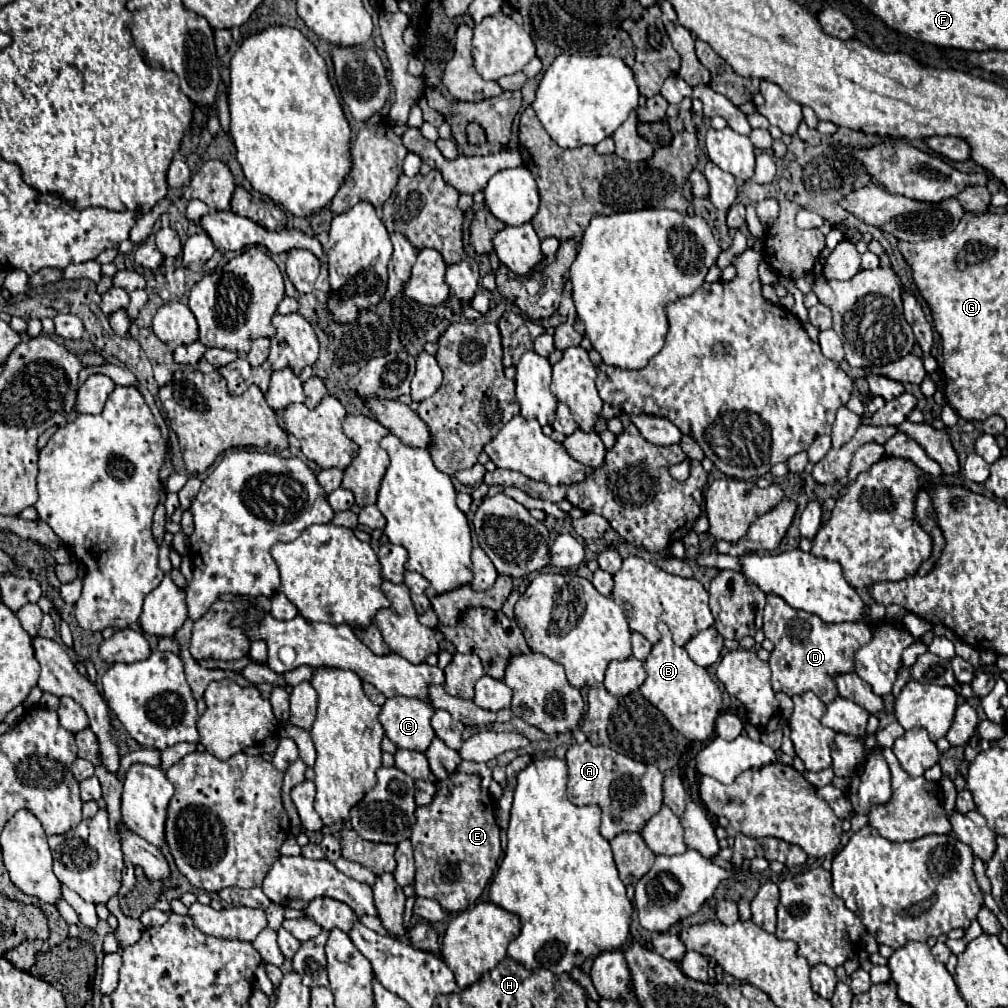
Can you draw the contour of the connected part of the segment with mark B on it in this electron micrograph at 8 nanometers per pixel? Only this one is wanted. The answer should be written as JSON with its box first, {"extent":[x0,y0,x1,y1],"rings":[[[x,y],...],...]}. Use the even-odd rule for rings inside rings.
{"extent":[640,623,722,741],"rings":[[[660,623],[662,639],[652,647],[650,655],[644,661],[648,673],[646,681],[640,687],[644,699],[648,699],[662,715],[690,741],[706,741],[714,733],[714,723],[722,707],[722,693],[718,685],[710,679],[708,671],[696,665],[684,647],[678,647],[672,641],[672,635],[664,623]]]}

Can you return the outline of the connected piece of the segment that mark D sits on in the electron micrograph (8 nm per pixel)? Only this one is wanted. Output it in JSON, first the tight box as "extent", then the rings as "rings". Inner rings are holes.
{"extent":[762,595,872,705],"rings":[[[766,595],[762,631],[774,643],[768,661],[772,669],[772,689],[788,697],[814,691],[826,705],[840,697],[836,677],[854,673],[856,651],[872,639],[872,627],[866,623],[824,623],[814,613],[792,609],[776,595]]]}

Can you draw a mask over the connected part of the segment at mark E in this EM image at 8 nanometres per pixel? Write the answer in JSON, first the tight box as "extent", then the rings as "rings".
{"extent":[410,773,502,913],"rings":[[[456,773],[448,777],[448,781],[438,783],[438,793],[430,805],[416,809],[416,825],[410,837],[414,845],[414,861],[416,861],[416,879],[414,891],[418,897],[428,897],[440,903],[440,907],[448,913],[458,913],[476,903],[482,895],[486,883],[492,877],[496,861],[502,853],[500,849],[500,829],[494,819],[494,801],[482,799],[482,787],[478,775]]]}

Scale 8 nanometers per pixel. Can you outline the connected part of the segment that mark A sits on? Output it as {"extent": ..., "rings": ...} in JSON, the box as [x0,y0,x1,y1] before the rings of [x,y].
{"extent":[566,741,664,841],"rings":[[[586,741],[582,745],[574,743],[566,753],[566,763],[568,763],[568,797],[570,797],[570,801],[574,805],[598,805],[602,809],[600,833],[606,841],[612,841],[616,835],[620,835],[624,831],[642,833],[646,821],[662,809],[664,775],[660,773],[660,769],[656,765],[638,763],[638,761],[634,761],[622,753],[616,753],[604,745],[594,747],[590,741]]]}

